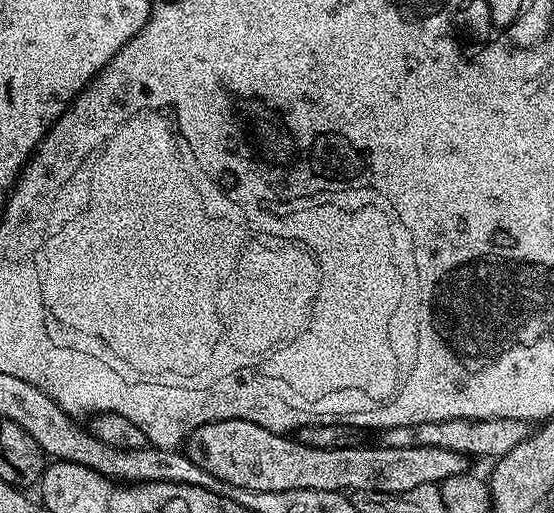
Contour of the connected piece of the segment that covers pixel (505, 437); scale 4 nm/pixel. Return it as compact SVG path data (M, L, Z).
M445 419L433 423L417 423L405 427L389 427L378 434L378 444L385 447L445 447L449 451L457 451L469 459L474 457L504 457L517 443L521 443L533 432L526 421L517 419L485 419L470 421L469 419Z

